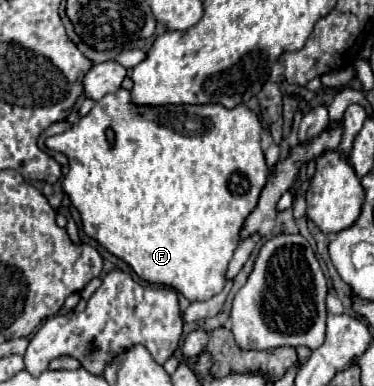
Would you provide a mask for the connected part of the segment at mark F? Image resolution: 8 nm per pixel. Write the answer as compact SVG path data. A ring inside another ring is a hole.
M119 88L115 94L103 96L93 110L83 116L77 124L73 124L67 132L59 136L47 138L47 146L55 152L63 152L69 158L69 174L63 180L63 190L69 196L71 204L81 212L83 220L83 232L91 238L95 238L103 248L107 248L113 256L125 260L133 272L143 278L149 284L161 284L171 286L177 292L181 292L189 302L203 302L211 296L219 294L225 286L225 272L233 258L233 252L241 244L241 228L245 226L245 218L255 210L259 194L267 182L267 164L261 150L261 122L255 112L251 112L245 104L235 106L233 110L227 110L221 104L205 104L205 106L161 106L161 108L137 108L131 104L129 92ZM105 128L115 130L115 146L109 146L105 138Z

